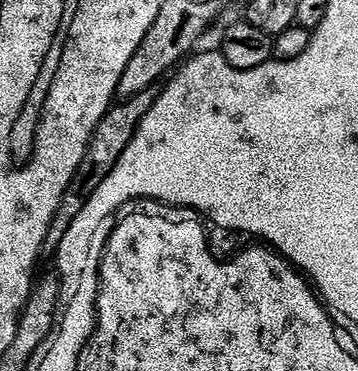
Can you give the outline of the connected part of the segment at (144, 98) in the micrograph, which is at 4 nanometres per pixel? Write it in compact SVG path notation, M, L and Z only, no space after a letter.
M152 86L149 90L141 90L141 94L120 99L118 102L112 103L111 108L101 118L101 122L97 122L97 130L93 130L93 138L85 150L85 158L81 158L81 166L77 166L77 174L73 176L73 181L62 195L57 212L53 216L49 230L46 231L45 242L42 243L39 251L42 261L46 262L49 259L52 261L58 255L69 226L73 224L74 218L81 214L81 210L85 208L85 203L88 202L93 191L101 186L101 182L105 178L109 178L113 166L117 166L117 162L121 158L121 154L125 154L129 142L133 142L145 114L149 114L149 110L153 110L153 102L157 102L159 93L160 89Z

